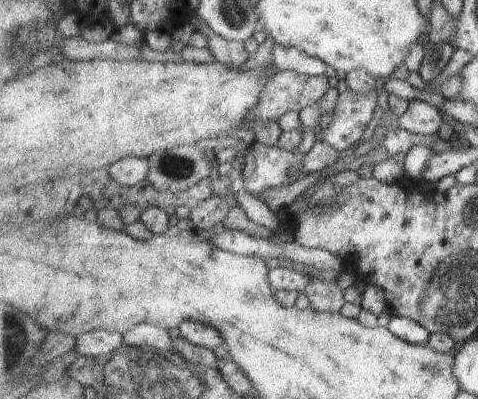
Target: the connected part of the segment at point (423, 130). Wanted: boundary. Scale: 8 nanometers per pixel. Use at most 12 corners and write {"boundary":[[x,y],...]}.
{"boundary":[[413,100],[401,128],[439,135],[445,118],[425,100]]}

